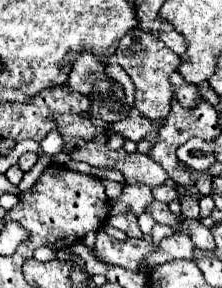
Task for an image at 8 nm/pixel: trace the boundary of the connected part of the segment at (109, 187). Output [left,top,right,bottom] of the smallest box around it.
[99,178,123,200]

